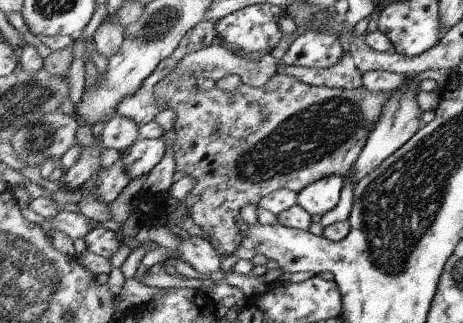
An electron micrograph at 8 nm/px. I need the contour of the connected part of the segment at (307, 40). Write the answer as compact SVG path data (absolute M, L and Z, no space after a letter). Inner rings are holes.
M306 31L289 45L282 61L290 65L326 68L341 57L336 35L326 31Z

